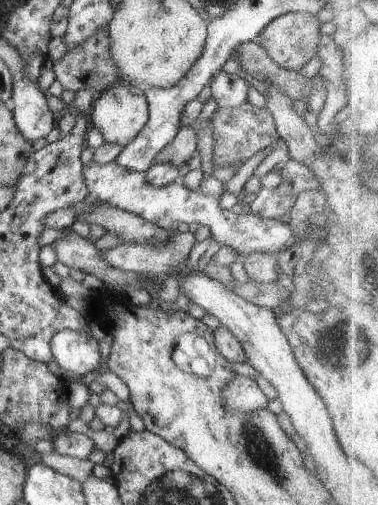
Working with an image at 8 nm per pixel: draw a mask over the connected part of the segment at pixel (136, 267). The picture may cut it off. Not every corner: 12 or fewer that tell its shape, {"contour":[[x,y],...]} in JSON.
{"contour":[[172,229],[162,246],[100,250],[116,270],[170,275],[188,261],[194,233]]}

